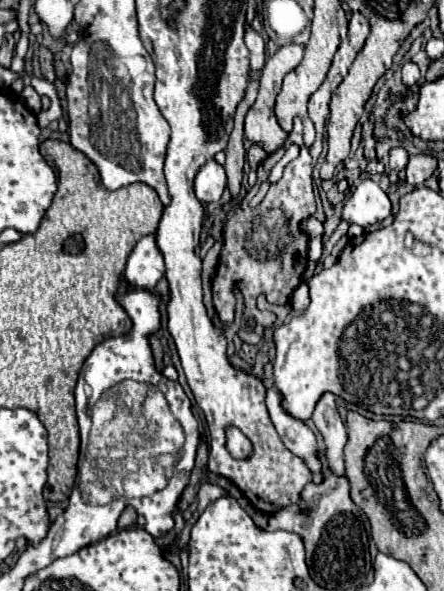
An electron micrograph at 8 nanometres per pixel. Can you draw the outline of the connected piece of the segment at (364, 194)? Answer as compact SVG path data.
M363 179L345 199L341 209L343 221L361 227L381 223L387 215L391 215L391 201L387 193L371 179Z

